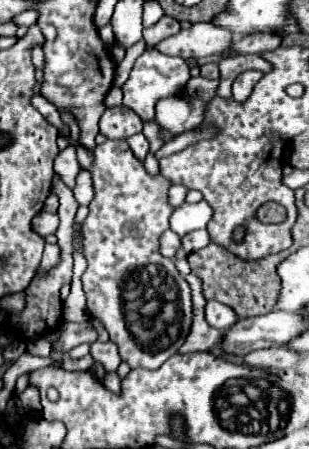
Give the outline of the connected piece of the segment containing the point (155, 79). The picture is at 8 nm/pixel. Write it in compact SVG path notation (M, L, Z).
M146 48L144 54L136 58L136 62L134 62L134 66L130 70L130 78L126 82L126 88L122 86L122 92L126 90L124 106L132 108L144 122L154 120L156 102L160 98L166 98L166 96L176 96L184 88L188 78L190 78L190 70L188 70L188 66L186 66L186 62L182 58L164 56L156 48Z

